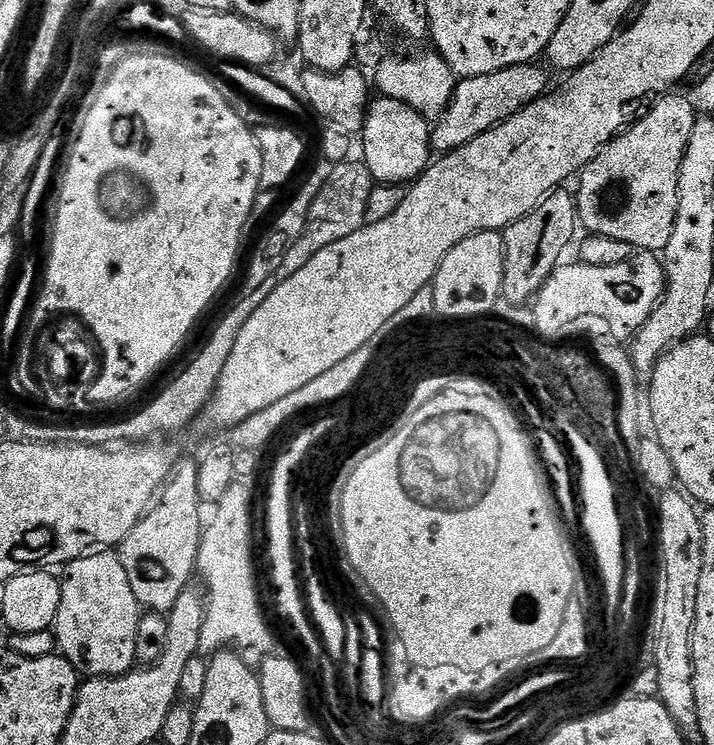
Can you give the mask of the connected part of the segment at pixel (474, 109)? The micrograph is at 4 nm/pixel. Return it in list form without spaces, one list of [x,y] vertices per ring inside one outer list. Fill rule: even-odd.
[[[532,64],[510,66],[494,74],[482,74],[469,80],[461,79],[452,96],[452,107],[435,121],[432,133],[432,147],[437,153],[447,154],[468,144],[478,134],[498,126],[506,118],[518,114],[530,106],[537,98],[549,91],[548,76],[542,69]]]

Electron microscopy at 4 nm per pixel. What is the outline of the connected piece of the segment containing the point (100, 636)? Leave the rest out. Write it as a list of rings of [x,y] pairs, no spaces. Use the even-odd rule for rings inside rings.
[[[96,550],[82,558],[71,560],[63,572],[64,576],[60,580],[60,605],[54,625],[59,655],[69,660],[84,678],[127,676],[138,664],[136,647],[142,609],[138,598],[134,598],[130,578],[126,578],[126,566],[122,566],[115,551]]]

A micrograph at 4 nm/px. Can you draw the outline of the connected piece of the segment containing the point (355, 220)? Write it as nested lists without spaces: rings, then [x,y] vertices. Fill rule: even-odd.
[[[347,160],[341,164],[333,165],[326,186],[319,191],[314,205],[310,208],[310,214],[307,215],[307,226],[302,232],[302,237],[298,238],[294,242],[294,246],[286,252],[286,257],[283,258],[282,264],[278,268],[275,278],[279,282],[292,278],[294,274],[302,270],[303,266],[306,266],[306,263],[313,260],[319,250],[324,250],[326,246],[349,237],[350,234],[354,234],[356,230],[364,227],[367,223],[368,198],[370,198],[371,190],[375,188],[376,183],[364,162],[362,160],[354,161]]]

